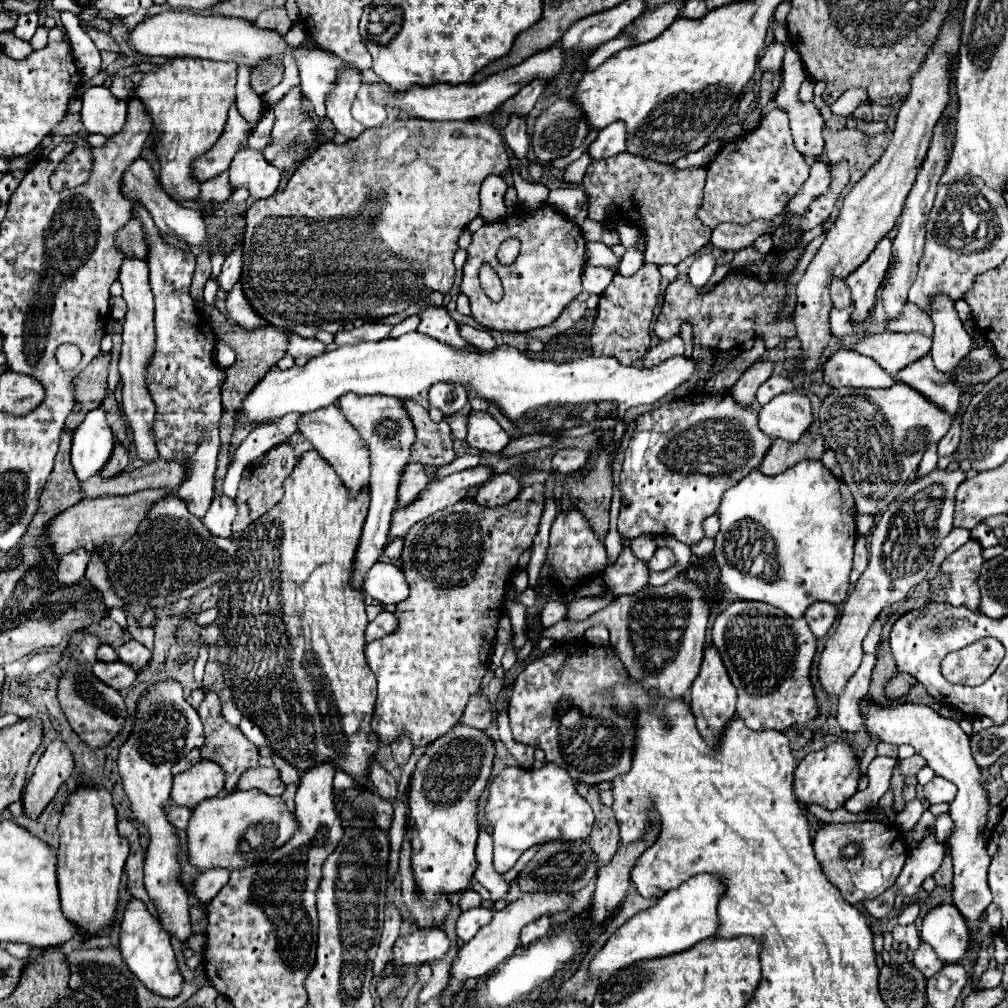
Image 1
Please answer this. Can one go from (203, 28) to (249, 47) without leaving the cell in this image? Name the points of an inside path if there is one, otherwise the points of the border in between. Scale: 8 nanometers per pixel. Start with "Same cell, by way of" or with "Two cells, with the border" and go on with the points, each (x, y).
Same cell, by way of (246, 44)

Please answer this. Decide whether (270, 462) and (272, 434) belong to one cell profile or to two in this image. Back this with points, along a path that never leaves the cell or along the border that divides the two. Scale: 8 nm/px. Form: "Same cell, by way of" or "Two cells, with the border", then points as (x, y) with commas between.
Two cells, with the border (236, 499), (238, 486), (244, 470), (251, 466), (260, 456), (264, 456), (268, 450), (287, 441)

